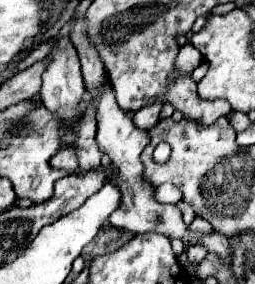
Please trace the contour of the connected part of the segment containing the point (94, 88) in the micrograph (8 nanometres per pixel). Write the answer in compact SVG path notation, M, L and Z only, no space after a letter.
M79 19L71 31L71 41L79 53L81 59L81 73L83 73L83 81L85 81L85 89L91 95L93 107L95 107L95 121L97 121L97 145L99 149L111 157L111 163L119 167L119 171L123 173L123 181L115 181L123 193L121 197L121 205L111 213L109 223L121 229L129 229L133 233L145 233L145 231L157 231L163 233L167 237L177 237L183 241L189 241L193 245L203 245L207 247L211 253L219 253L227 265L231 265L231 261L227 261L227 237L211 231L207 235L199 235L199 233L189 233L187 225L181 219L181 213L175 205L161 205L153 199L153 187L149 181L143 181L143 165L139 161L141 151L145 149L149 137L147 131L141 131L133 125L131 117L127 111L123 111L117 101L115 101L115 93L111 83L105 79L105 67L99 59L99 55L95 53L95 49L91 49L91 45L87 45L87 41L83 41L83 19Z

